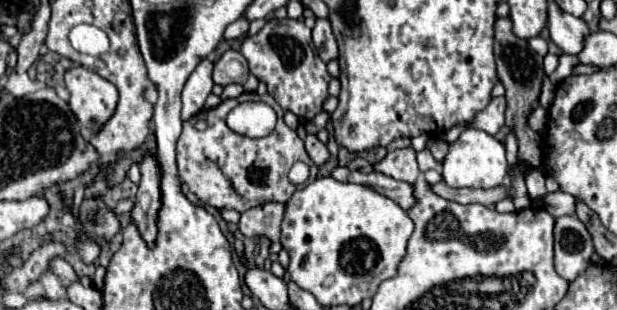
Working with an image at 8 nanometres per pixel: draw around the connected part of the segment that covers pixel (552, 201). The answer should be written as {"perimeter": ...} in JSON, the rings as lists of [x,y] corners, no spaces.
{"perimeter":[[[558,190],[558,192],[546,194],[546,198],[542,198],[540,202],[532,200],[532,206],[540,206],[540,208],[548,210],[554,218],[558,218],[558,216],[574,214],[574,196]]]}

